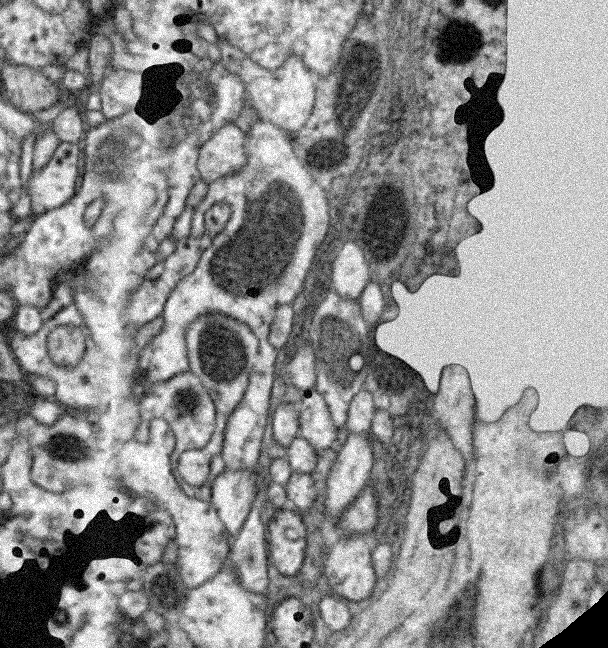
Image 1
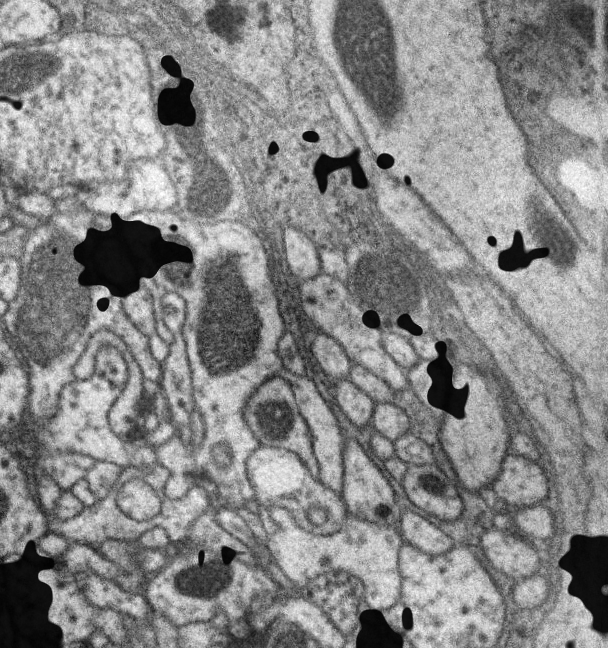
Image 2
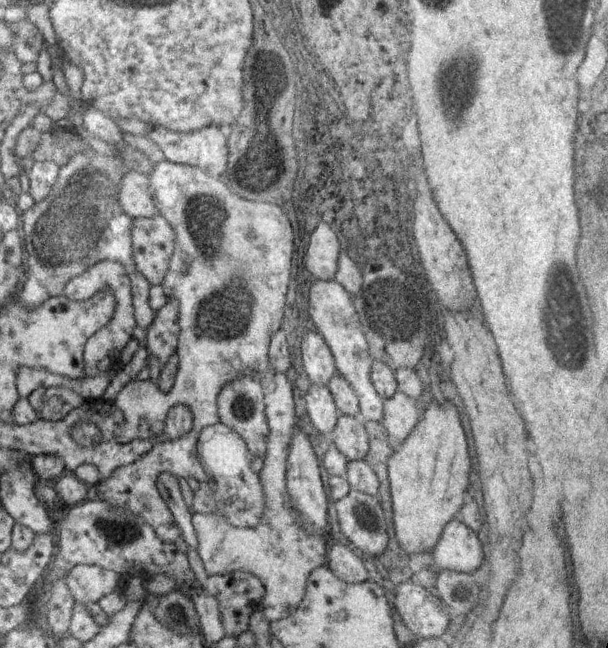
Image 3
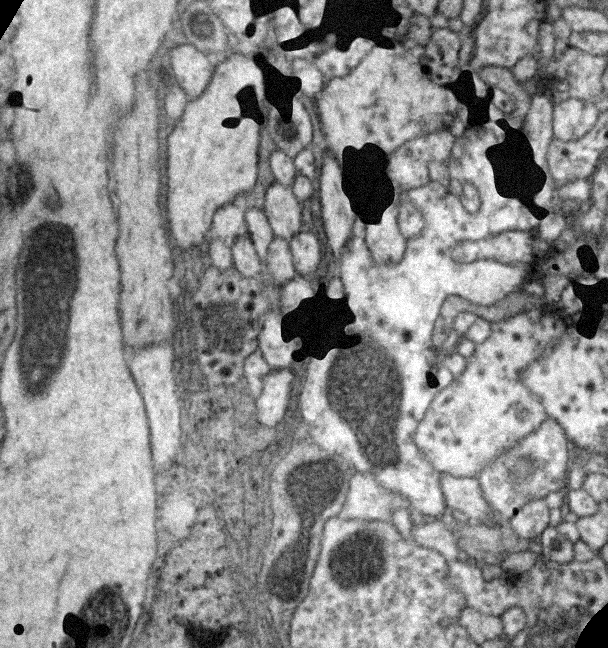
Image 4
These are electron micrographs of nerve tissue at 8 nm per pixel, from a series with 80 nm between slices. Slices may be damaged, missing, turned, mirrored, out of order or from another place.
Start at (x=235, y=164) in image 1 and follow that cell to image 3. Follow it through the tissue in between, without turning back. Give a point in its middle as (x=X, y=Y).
(x=136, y=200)

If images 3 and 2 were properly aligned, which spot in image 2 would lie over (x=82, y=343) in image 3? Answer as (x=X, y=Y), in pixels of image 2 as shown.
(x=103, y=419)

